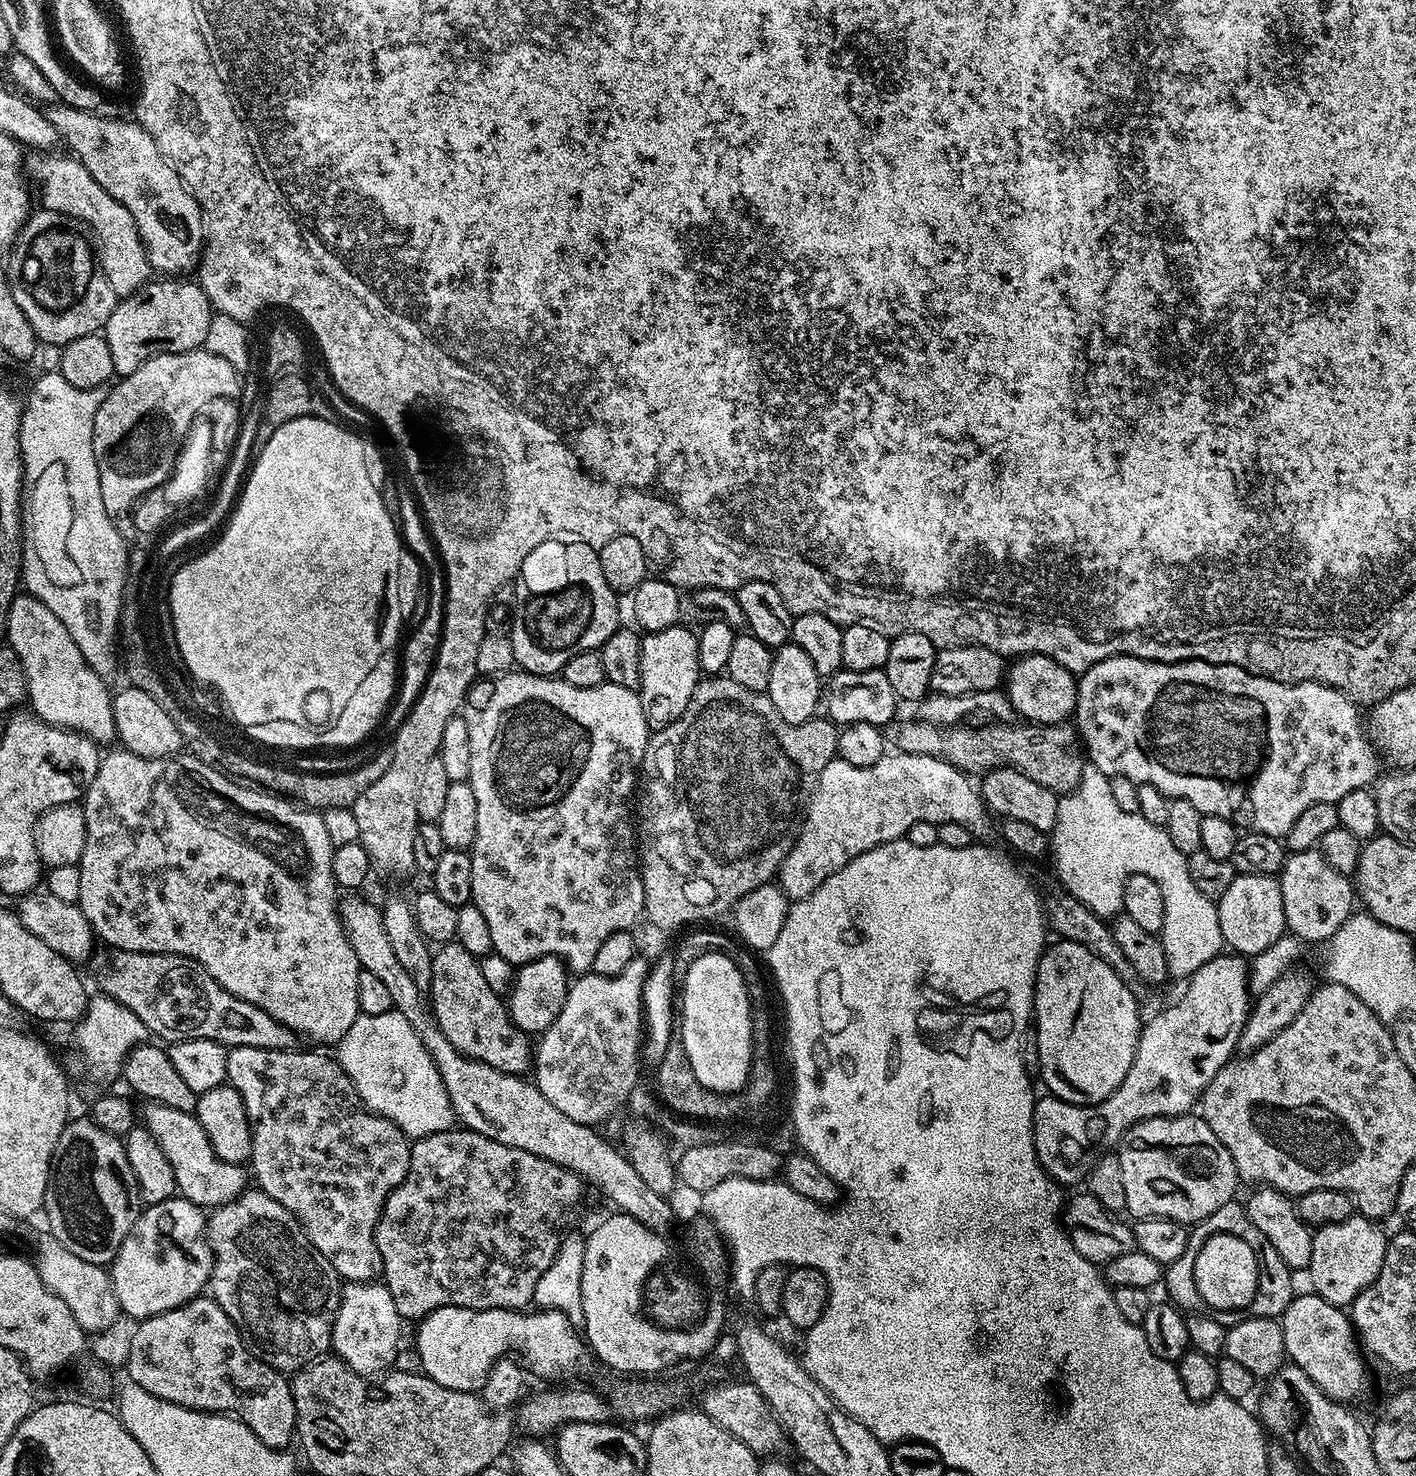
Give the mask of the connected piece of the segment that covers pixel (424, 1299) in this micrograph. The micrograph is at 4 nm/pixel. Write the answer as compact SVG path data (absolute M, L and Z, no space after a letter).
M453 1126L447 1132L431 1132L411 1141L410 1170L402 1183L386 1198L380 1209L380 1221L376 1223L376 1245L378 1254L382 1254L382 1282L390 1290L390 1298L405 1321L419 1321L429 1316L442 1306L462 1306L474 1310L494 1310L495 1308L515 1308L524 1310L533 1303L534 1286L538 1286L538 1278L546 1272L560 1253L562 1235L560 1231L568 1224L572 1211L580 1204L584 1196L586 1181L578 1174L550 1162L546 1158L538 1158L526 1150L518 1150L514 1146L506 1146L502 1142L494 1142L494 1138L486 1138L463 1126Z

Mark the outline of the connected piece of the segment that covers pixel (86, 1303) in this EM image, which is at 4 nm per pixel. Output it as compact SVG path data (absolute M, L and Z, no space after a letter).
M42 1232L37 1238L32 1258L42 1282L66 1303L85 1333L97 1334L111 1329L111 1324L115 1322L120 1312L120 1304L116 1301L112 1278L105 1267L70 1254L49 1232Z

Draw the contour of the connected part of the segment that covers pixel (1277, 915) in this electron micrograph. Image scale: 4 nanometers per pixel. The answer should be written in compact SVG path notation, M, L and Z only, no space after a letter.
M1237 874L1226 894L1220 896L1216 908L1225 945L1245 958L1262 954L1262 950L1270 950L1270 946L1286 934L1286 909L1282 906L1282 890L1276 876Z

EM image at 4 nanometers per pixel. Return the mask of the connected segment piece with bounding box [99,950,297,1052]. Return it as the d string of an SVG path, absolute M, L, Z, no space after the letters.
M122 952L111 953L112 961L108 964L108 973L100 980L99 991L105 996L114 998L126 1006L126 1010L134 1010L140 1021L148 1028L153 1037L161 1041L168 1040L169 1045L183 1040L209 1040L218 1042L225 1048L238 1046L254 1046L266 1050L282 1050L287 1052L295 1049L297 1033L287 1024L270 1018L266 1010L230 994L196 960L178 954L158 954L157 952Z

